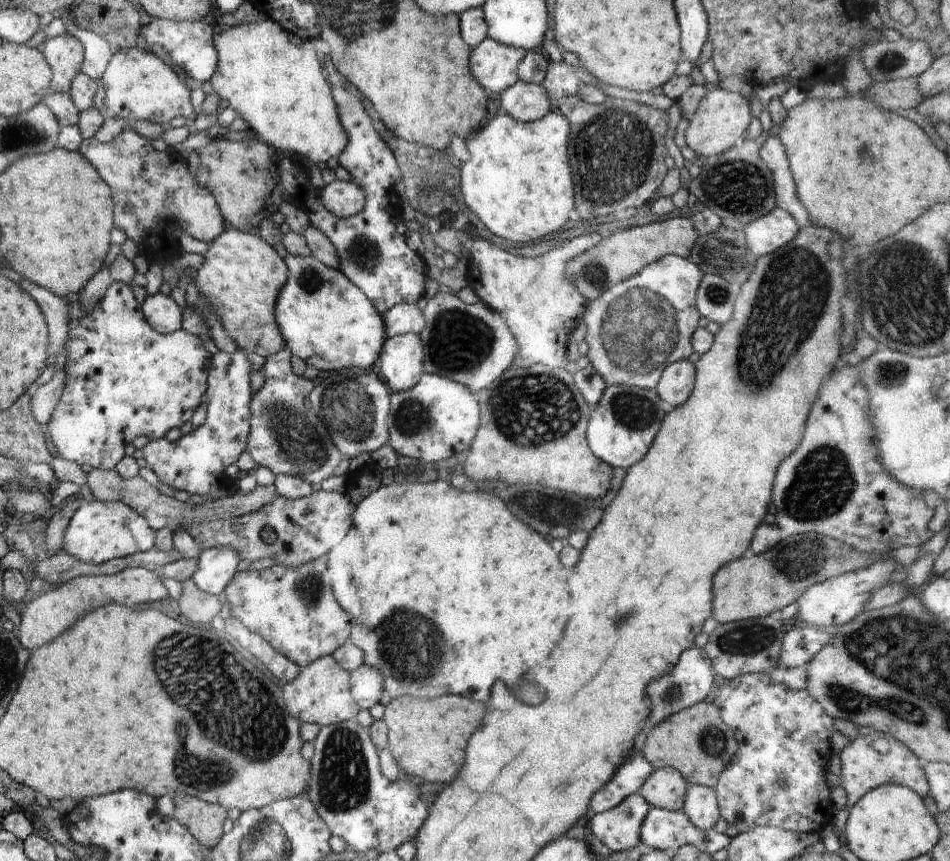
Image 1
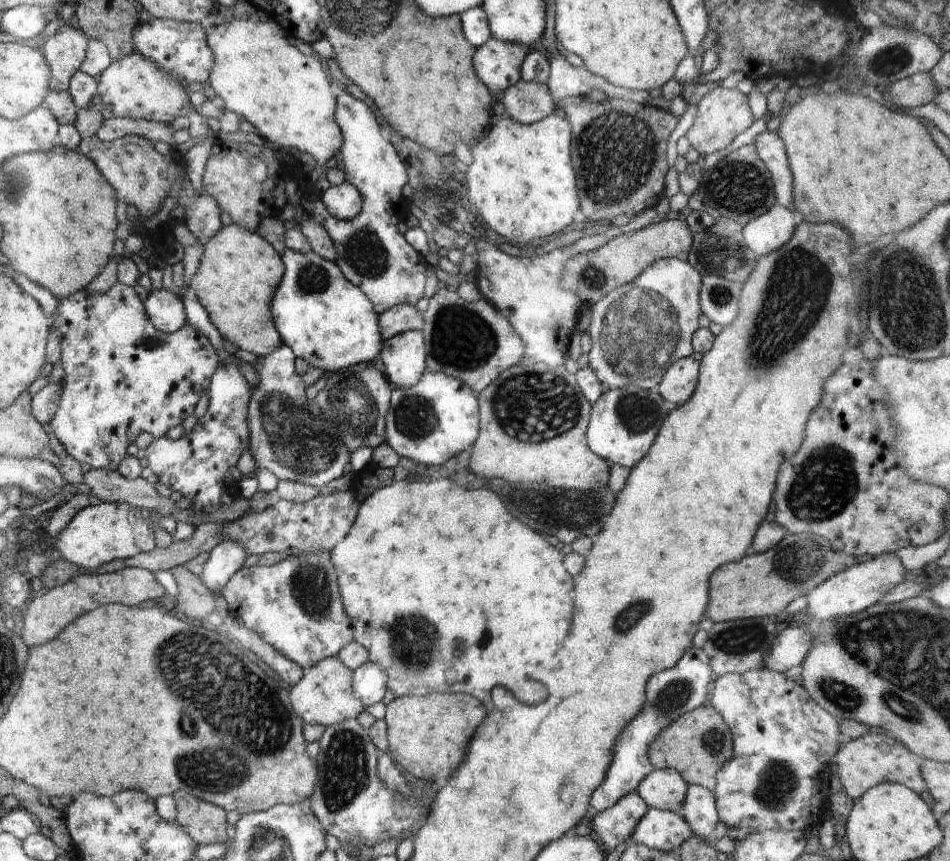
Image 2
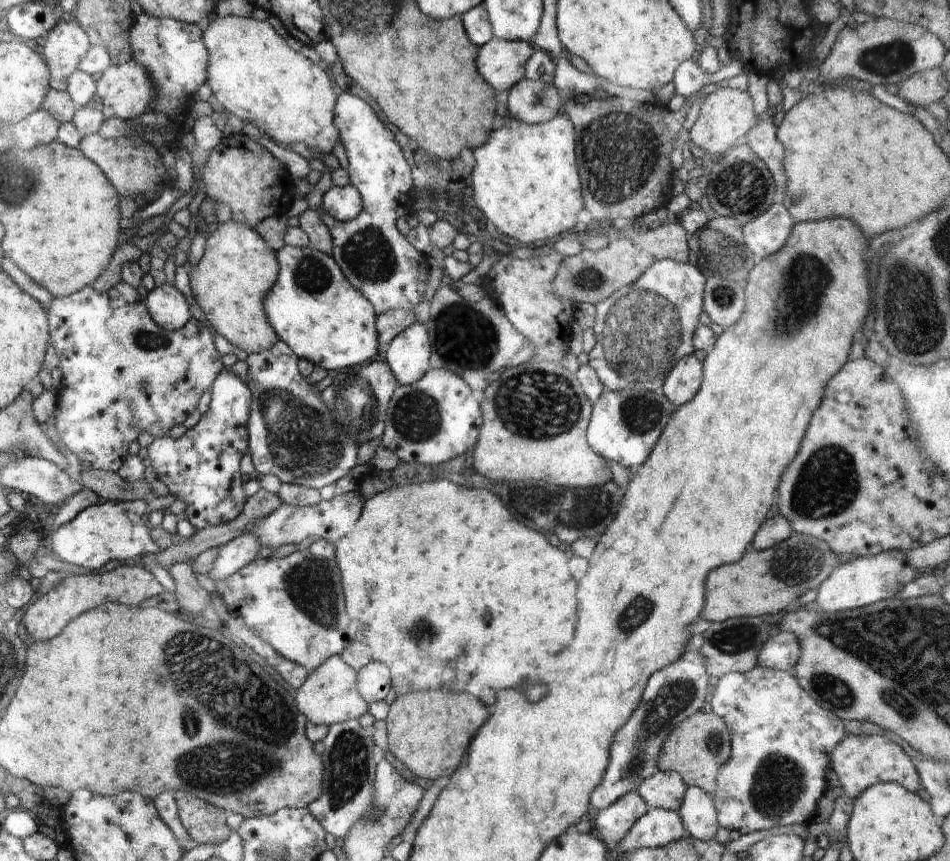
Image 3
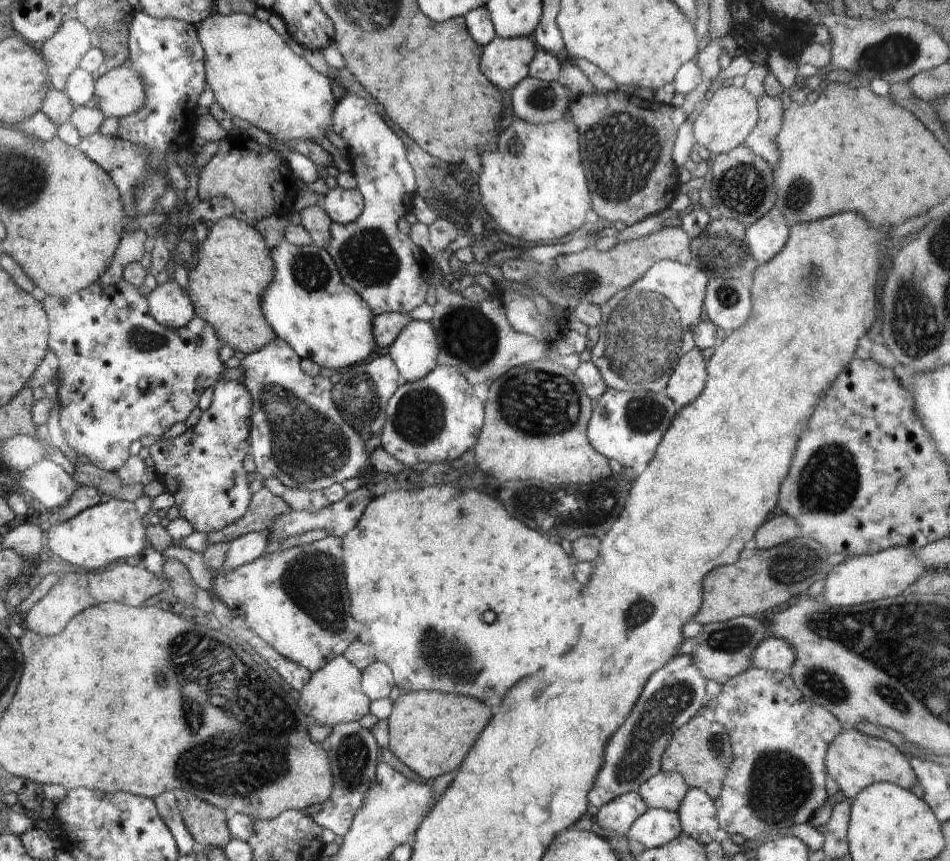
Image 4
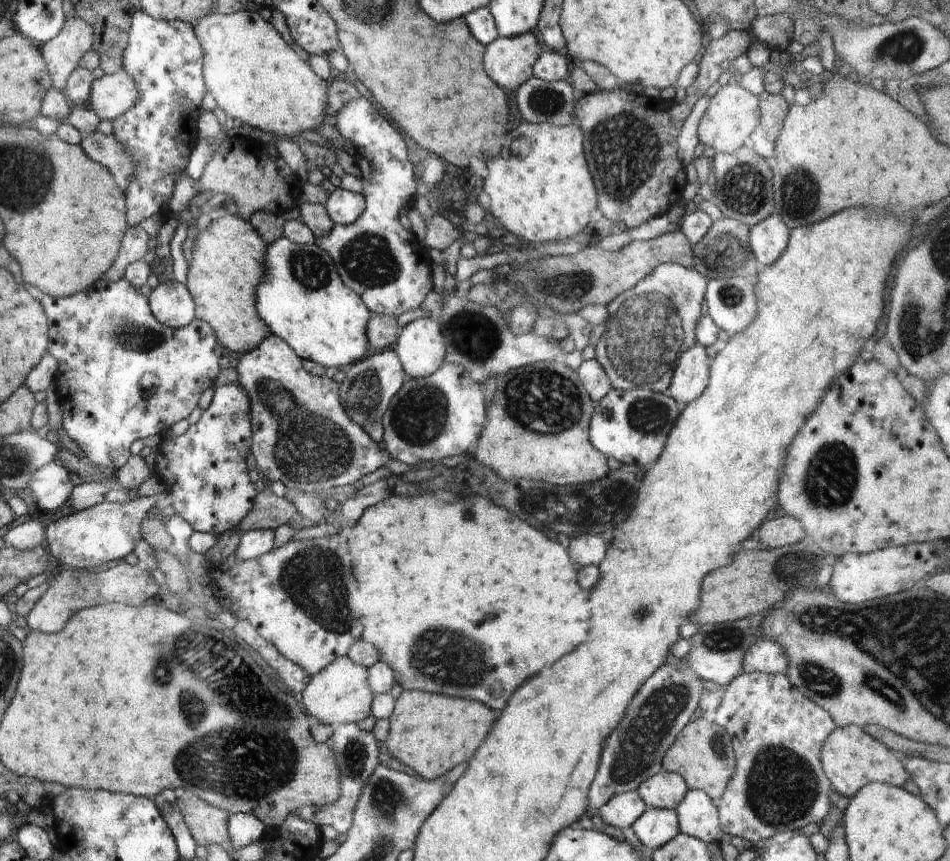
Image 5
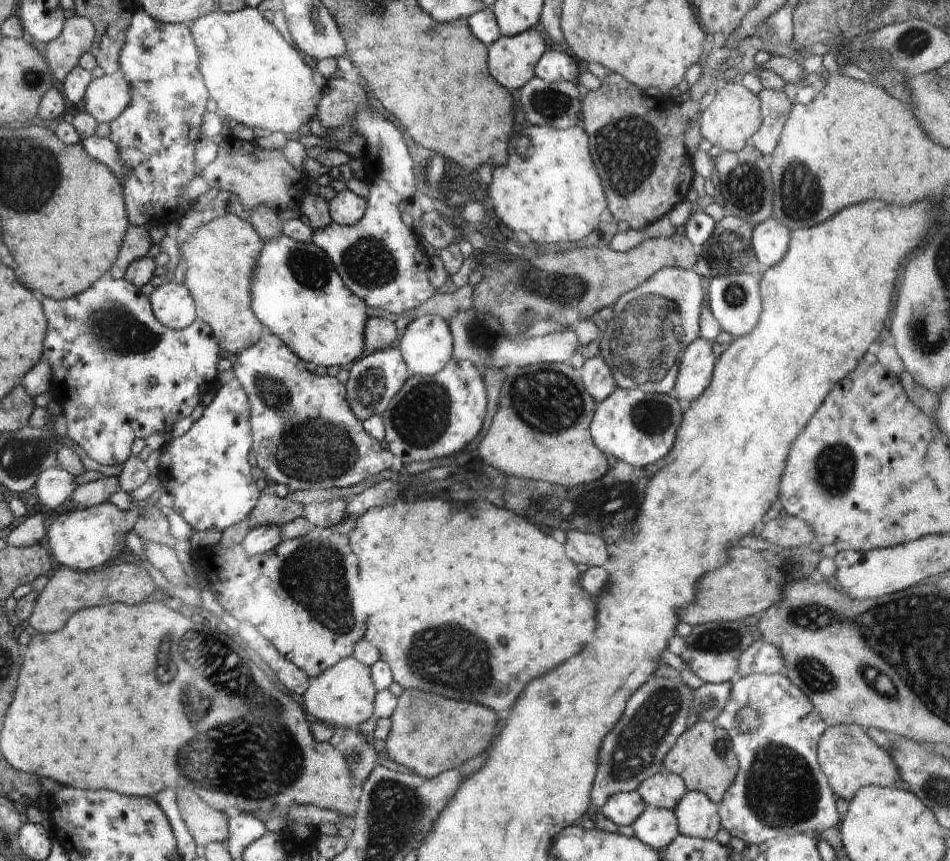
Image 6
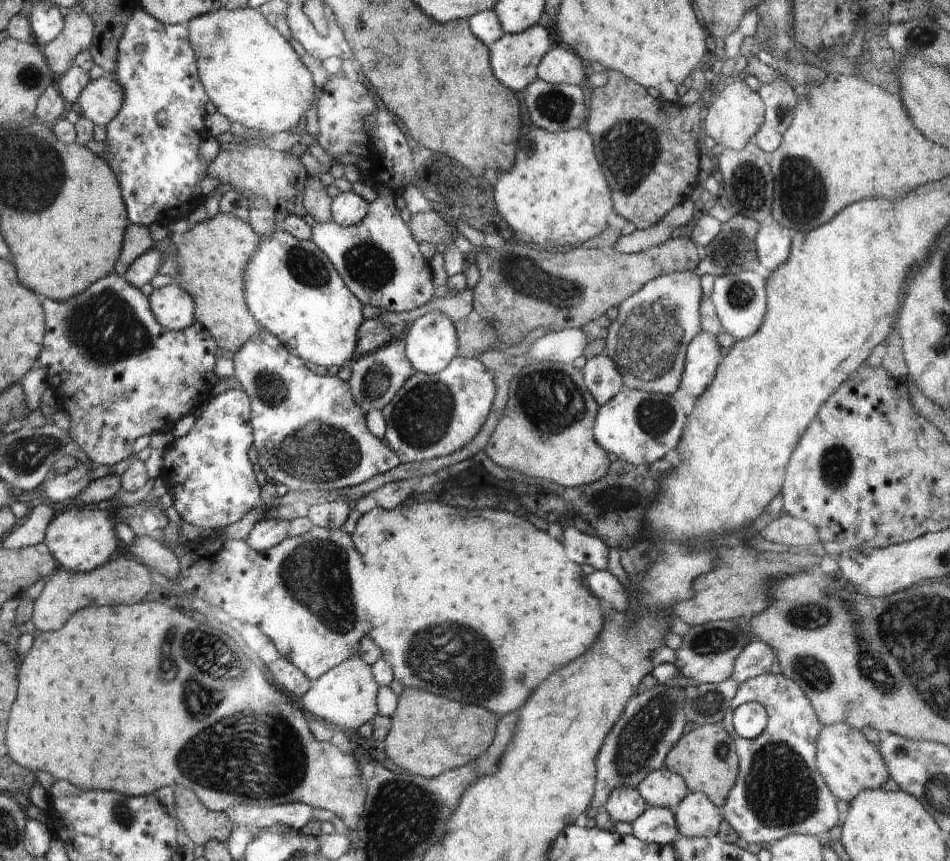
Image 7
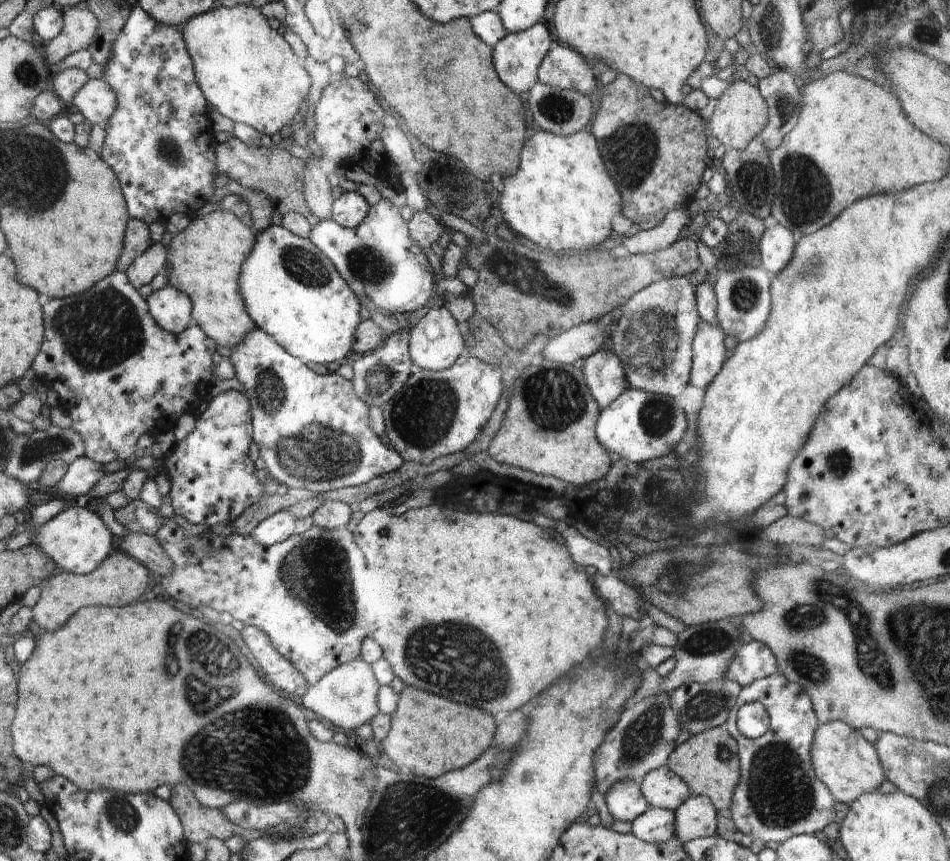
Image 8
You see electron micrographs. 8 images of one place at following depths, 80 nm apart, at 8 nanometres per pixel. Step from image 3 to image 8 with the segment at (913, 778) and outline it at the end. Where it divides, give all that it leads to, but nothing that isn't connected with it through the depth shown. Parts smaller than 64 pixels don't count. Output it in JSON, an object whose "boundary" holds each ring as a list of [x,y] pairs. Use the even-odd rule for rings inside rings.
{"boundary":[[[830,721],[818,726],[816,729],[811,748],[812,764],[816,776],[822,784],[828,787],[835,801],[849,805],[861,794],[873,793],[884,782],[885,774],[875,745],[870,744],[859,729],[853,729],[849,724],[842,721]]]}

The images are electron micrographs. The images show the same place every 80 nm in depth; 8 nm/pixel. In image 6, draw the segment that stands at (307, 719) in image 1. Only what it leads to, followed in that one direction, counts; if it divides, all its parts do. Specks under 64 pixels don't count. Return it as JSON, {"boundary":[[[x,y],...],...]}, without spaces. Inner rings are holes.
{"boundary":[[[353,656],[346,657],[316,678],[309,679],[308,688],[304,693],[304,710],[310,712],[316,720],[334,728],[358,730],[360,724],[374,716],[373,702],[376,693],[370,667]]]}

